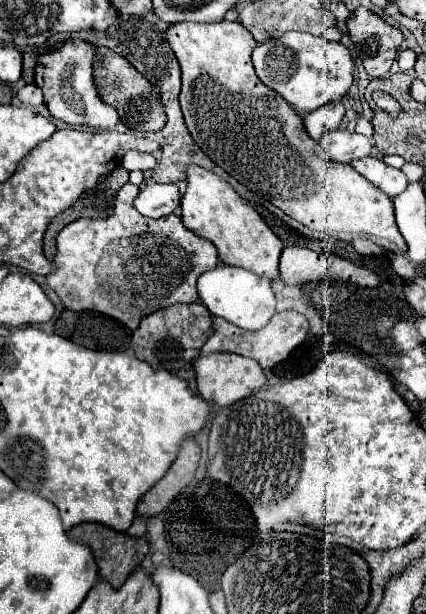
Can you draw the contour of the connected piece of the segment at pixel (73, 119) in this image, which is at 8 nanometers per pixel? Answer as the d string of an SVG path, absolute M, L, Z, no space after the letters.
M69 38L59 50L39 56L35 66L35 84L43 90L43 102L53 118L73 126L81 124L111 130L119 122L119 114L115 112L115 108L101 100L97 86L93 82L93 62L95 46L81 38Z

